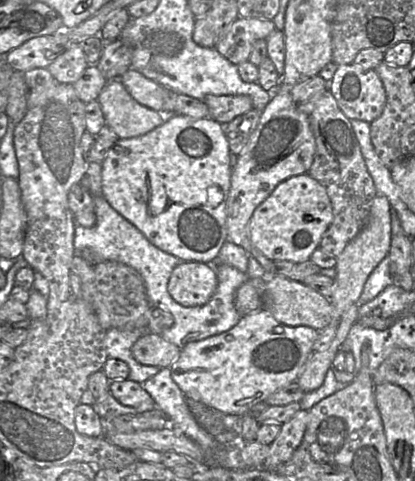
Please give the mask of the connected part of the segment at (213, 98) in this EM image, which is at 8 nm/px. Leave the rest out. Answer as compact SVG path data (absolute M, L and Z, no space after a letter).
M207 95L202 100L208 107L208 117L223 125L253 108L247 95Z

